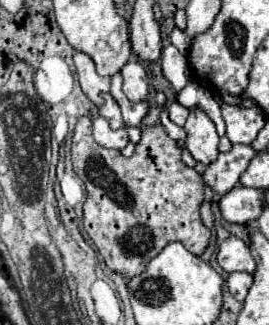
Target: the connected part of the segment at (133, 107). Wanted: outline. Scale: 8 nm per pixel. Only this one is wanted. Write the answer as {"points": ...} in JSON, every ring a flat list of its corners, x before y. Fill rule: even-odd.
{"points":[[120,73,112,75,112,89,110,89,112,97,116,99,116,103,122,109,122,117,124,117,124,125,126,127,140,127,142,119,148,115,148,105,140,105,140,103,132,103,124,97,122,89,120,89]]}

